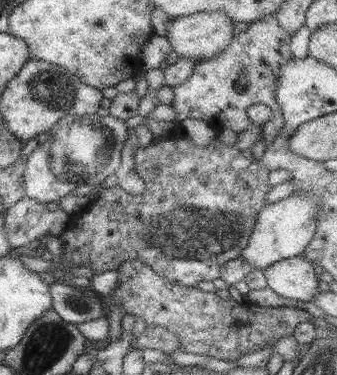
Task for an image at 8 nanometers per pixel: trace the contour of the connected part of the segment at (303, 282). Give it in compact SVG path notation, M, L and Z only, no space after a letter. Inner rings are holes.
M301 255L275 262L262 272L268 286L287 299L311 302L321 292L321 280L317 278L313 264Z

